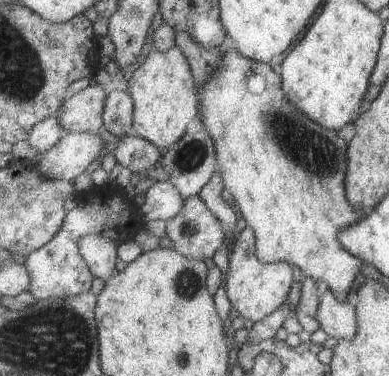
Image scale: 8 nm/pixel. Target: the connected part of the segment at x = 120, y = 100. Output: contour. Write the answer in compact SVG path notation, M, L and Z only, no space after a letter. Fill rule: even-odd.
M111 91L105 104L103 129L122 138L133 128L135 102L128 91Z

